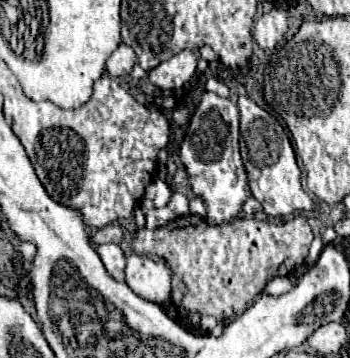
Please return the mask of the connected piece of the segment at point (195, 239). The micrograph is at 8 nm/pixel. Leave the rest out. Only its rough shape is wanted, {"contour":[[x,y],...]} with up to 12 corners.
{"contour":[[186,215],[140,229],[184,309],[228,321],[308,257],[304,215],[280,225]]}

